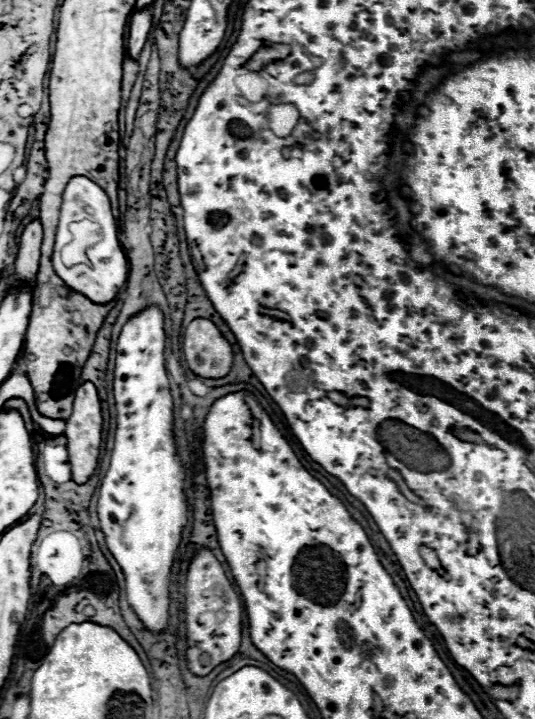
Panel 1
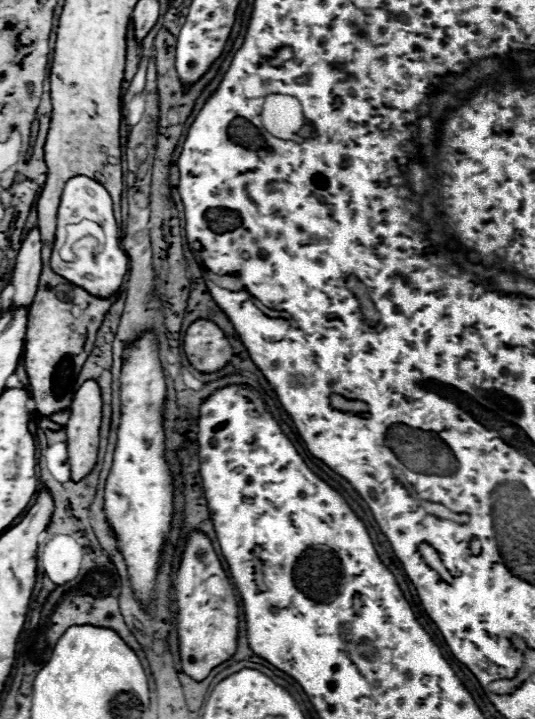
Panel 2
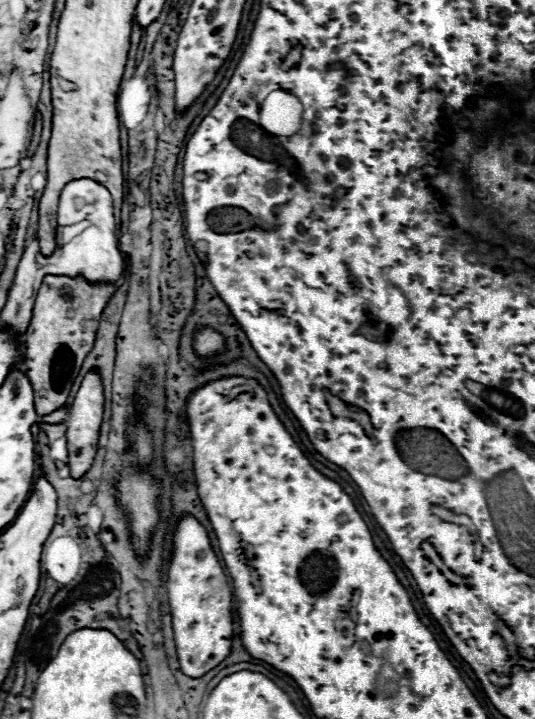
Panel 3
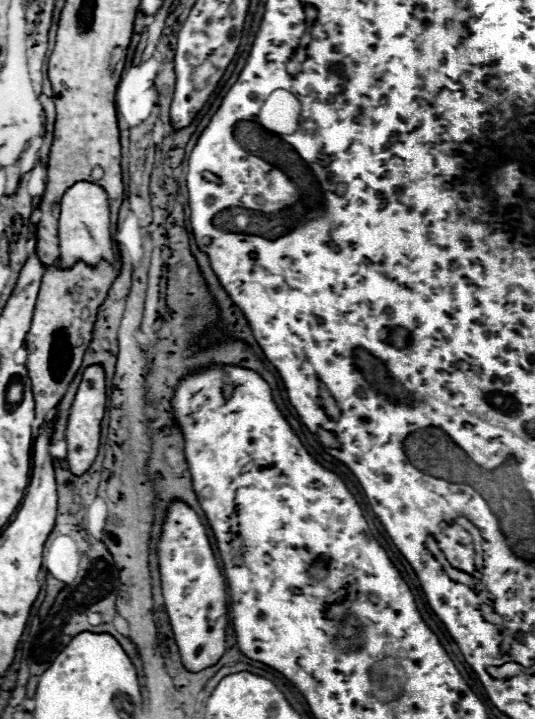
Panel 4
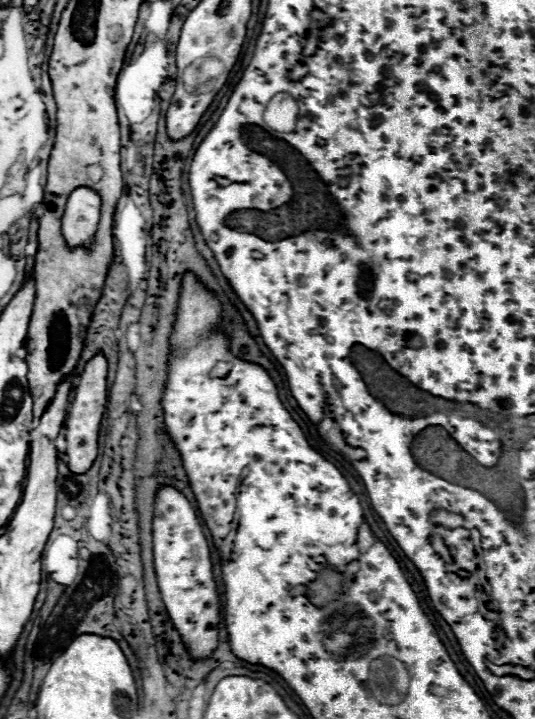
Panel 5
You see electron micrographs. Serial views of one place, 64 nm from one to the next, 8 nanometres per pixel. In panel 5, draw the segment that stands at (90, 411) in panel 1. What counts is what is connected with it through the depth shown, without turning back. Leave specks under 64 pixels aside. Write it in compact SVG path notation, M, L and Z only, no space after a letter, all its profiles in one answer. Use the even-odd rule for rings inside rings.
M102 354L94 356L82 370L78 386L74 390L74 402L70 402L72 408L68 408L68 418L64 422L66 428L66 456L68 456L68 468L72 472L86 472L98 454L98 430L100 422L106 410L106 370L108 362Z

